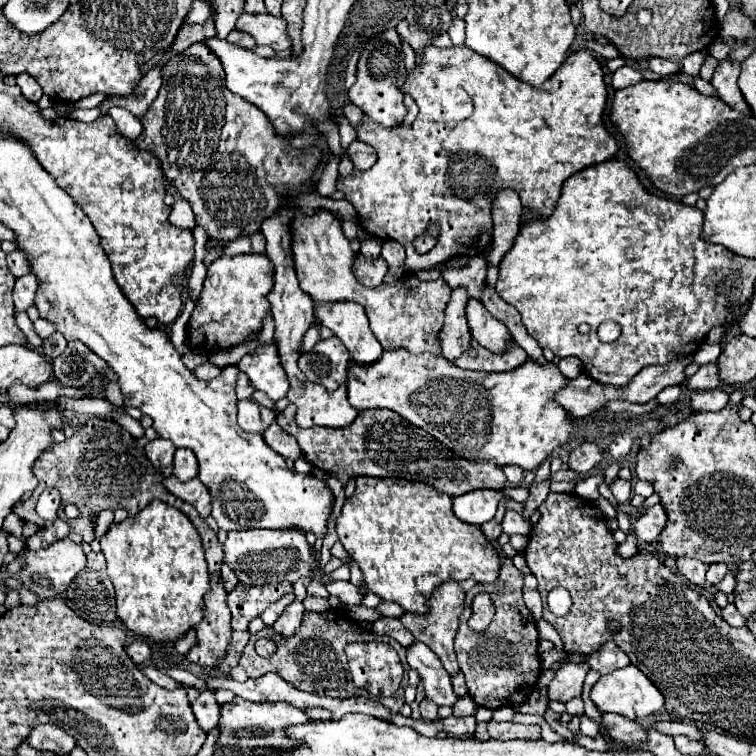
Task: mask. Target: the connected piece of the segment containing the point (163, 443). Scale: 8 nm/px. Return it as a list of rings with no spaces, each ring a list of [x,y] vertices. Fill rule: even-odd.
[[[157,438],[145,446],[145,454],[151,460],[151,464],[163,474],[171,476],[173,474],[173,454],[175,454],[175,444],[163,438]]]

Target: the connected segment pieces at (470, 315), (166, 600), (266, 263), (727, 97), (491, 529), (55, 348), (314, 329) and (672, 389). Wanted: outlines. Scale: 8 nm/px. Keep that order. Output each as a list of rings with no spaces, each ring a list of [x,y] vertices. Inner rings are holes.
[[[473,298],[469,300],[465,312],[473,340],[477,340],[481,346],[485,346],[491,352],[503,352],[505,342],[511,338],[505,324],[493,318],[487,312],[487,308],[481,302],[475,302]]]
[[[151,500],[137,516],[127,516],[123,522],[111,522],[101,538],[101,550],[107,558],[107,576],[115,586],[117,616],[135,634],[153,638],[155,642],[175,642],[203,618],[203,596],[209,590],[207,562],[201,536],[183,512],[169,508],[169,504],[161,500]]]
[[[241,254],[217,258],[203,282],[199,302],[187,324],[187,344],[201,352],[211,354],[215,350],[229,350],[249,336],[255,336],[263,320],[271,314],[267,294],[273,286],[273,264],[263,254]]]
[[[725,58],[725,60],[721,60],[721,62],[717,64],[715,74],[713,74],[713,78],[711,78],[711,84],[713,84],[713,88],[717,90],[719,98],[721,98],[723,102],[727,102],[733,110],[743,112],[743,114],[751,114],[751,108],[749,108],[749,104],[745,102],[745,98],[743,98],[743,94],[741,94],[741,90],[739,90],[739,86],[737,86],[737,76],[739,76],[739,72],[741,72],[739,64],[737,64],[737,62],[731,62],[729,58]]]
[[[507,496],[501,500],[501,504],[499,504],[499,508],[497,508],[495,518],[493,518],[493,520],[489,520],[489,522],[485,522],[485,524],[481,526],[483,534],[485,534],[489,540],[497,540],[497,538],[499,538],[499,534],[501,534],[501,520],[503,520],[503,514],[505,514],[505,500],[507,500]]]
[[[53,332],[53,334],[43,342],[43,354],[53,360],[53,358],[57,358],[57,356],[65,350],[65,346],[67,346],[65,336],[61,336],[59,332]]]
[[[313,324],[313,326],[305,332],[305,336],[303,336],[303,352],[311,350],[311,348],[313,348],[313,344],[315,344],[315,342],[319,342],[319,340],[321,340],[319,326],[317,326],[317,324]]]
[[[667,386],[665,390],[659,392],[659,404],[669,406],[669,404],[673,404],[679,398],[679,394],[681,394],[681,388],[679,386]]]

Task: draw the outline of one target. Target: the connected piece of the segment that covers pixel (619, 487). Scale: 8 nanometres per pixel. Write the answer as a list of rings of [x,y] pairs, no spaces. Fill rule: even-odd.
[[[615,478],[615,480],[609,484],[609,490],[613,492],[613,496],[615,496],[615,500],[617,500],[619,504],[629,502],[629,498],[631,498],[631,482],[629,482],[629,480]]]

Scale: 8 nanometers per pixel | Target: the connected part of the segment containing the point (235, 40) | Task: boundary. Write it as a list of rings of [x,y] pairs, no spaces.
[[[233,30],[227,38],[225,38],[229,44],[237,44],[237,46],[241,46],[241,48],[247,48],[247,50],[253,50],[257,44],[255,44],[255,40],[249,36],[249,34],[245,34],[245,32],[239,32],[239,30]]]

